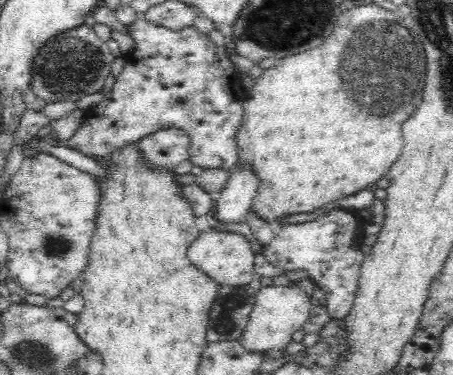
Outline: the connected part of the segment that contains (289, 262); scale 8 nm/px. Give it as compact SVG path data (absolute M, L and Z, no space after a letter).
M334 207L310 222L283 226L271 243L263 248L262 253L270 264L282 269L282 272L297 269L309 271L310 279L324 292L325 307L331 318L344 319L348 316L358 291L363 261L361 252L352 244L358 240L356 232L359 224L355 212Z

